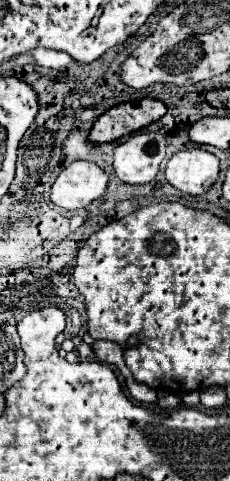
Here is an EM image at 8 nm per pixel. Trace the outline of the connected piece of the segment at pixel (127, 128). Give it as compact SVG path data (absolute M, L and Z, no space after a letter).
M140 99L136 103L120 103L108 109L96 119L88 141L92 143L110 143L120 137L126 137L150 123L158 121L166 113L166 105L156 99Z

